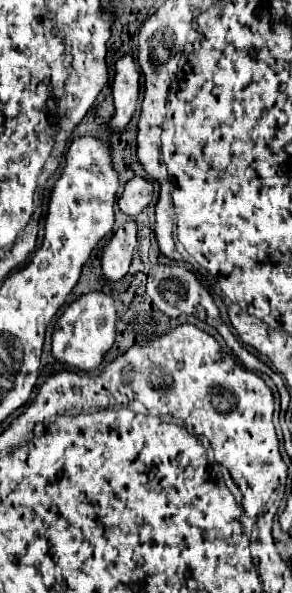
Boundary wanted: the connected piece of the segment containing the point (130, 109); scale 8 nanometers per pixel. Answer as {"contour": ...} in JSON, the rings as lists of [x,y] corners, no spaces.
{"contour":[[[132,53],[120,57],[116,61],[116,75],[112,81],[112,95],[116,105],[116,115],[110,121],[112,131],[124,131],[128,121],[132,119],[140,93],[140,73],[136,69]]]}

